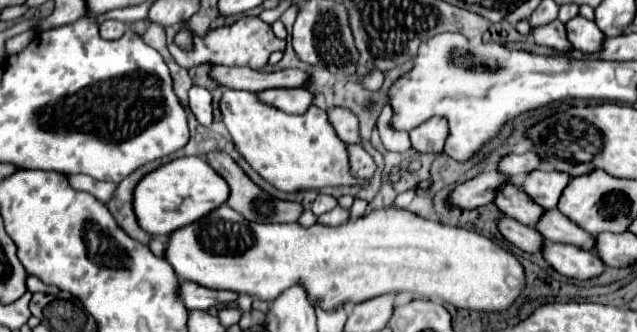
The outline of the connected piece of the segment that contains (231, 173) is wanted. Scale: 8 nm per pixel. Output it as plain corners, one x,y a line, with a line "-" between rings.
210,152
206,154
206,162
228,182
230,186
230,198
226,200
226,204
236,210
238,214
242,214
246,220
250,222
282,222
282,224
288,224
288,222
296,222
298,216
302,214
302,206
298,202
282,202
282,200
276,200
272,196
268,196
266,192
262,192
244,172
242,168
224,152

